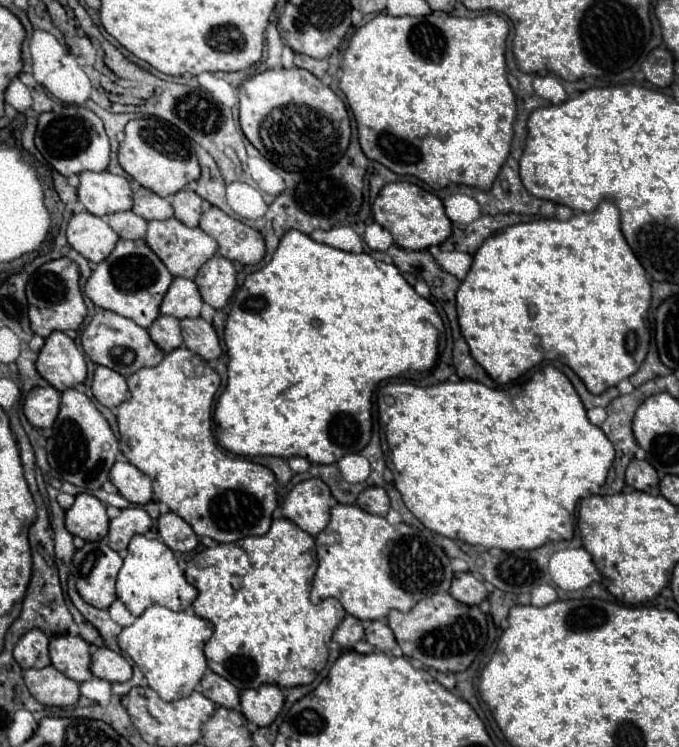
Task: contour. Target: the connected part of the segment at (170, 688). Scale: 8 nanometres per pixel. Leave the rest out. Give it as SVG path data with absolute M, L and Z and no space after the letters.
M152 605L136 617L134 625L122 629L118 635L118 645L140 667L148 687L152 687L164 701L174 701L188 697L200 683L208 667L202 647L212 633L212 623L198 615L184 611L176 613L162 605Z

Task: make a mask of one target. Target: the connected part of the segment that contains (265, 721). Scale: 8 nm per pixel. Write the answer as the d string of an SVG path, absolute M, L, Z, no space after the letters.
M262 685L258 689L248 689L240 697L240 709L244 717L258 727L268 727L280 713L284 703L284 693L276 685Z

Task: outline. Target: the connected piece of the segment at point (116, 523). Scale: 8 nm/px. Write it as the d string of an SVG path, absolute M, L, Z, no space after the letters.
M141 506L128 507L122 509L120 515L110 521L110 531L106 541L114 551L122 551L128 547L134 535L146 533L150 527L152 527L152 519Z

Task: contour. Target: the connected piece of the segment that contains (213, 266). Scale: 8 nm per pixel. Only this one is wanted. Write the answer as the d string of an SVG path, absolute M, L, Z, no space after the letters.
M214 255L202 265L194 277L194 283L210 307L222 309L237 289L237 271L232 261L224 259L222 255Z

